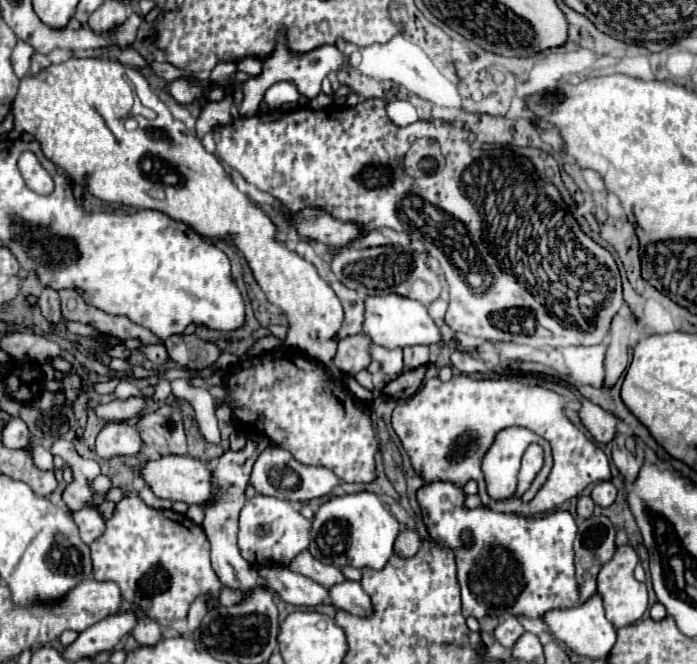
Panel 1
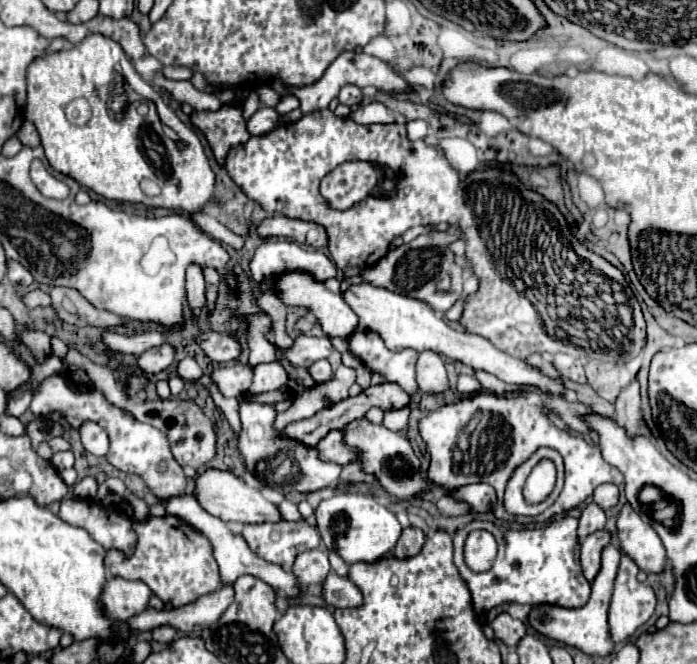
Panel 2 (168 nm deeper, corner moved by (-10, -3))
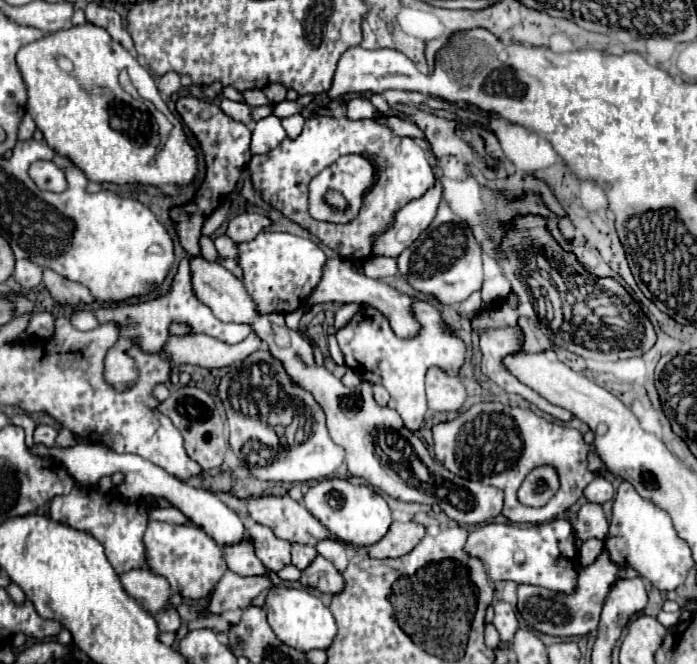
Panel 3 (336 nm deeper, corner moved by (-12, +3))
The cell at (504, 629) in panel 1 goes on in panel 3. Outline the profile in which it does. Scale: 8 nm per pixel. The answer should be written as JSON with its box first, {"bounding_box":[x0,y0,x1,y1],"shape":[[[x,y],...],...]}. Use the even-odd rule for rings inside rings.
{"bounding_box":[494,601,518,643],"shape":[[[498,601],[494,605],[494,627],[500,633],[500,639],[504,643],[510,643],[514,639],[514,633],[518,631],[518,619],[514,609],[506,601]]]}

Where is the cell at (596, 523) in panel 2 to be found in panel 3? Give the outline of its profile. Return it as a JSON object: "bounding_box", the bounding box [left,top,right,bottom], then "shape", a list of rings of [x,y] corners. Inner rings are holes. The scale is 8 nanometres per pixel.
{"bounding_box":[574,503,608,541],"shape":[[[584,503],[578,511],[578,519],[574,523],[574,533],[578,539],[600,539],[604,541],[608,535],[608,521],[602,505]]]}

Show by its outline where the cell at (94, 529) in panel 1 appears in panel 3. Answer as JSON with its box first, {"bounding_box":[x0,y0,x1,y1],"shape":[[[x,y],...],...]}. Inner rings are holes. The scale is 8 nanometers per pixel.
{"bounding_box":[50,487,156,575],"shape":[[[74,487],[72,493],[62,495],[62,497],[54,497],[52,505],[50,505],[50,517],[54,521],[72,525],[74,529],[84,529],[88,533],[92,533],[92,537],[96,537],[104,549],[106,549],[106,557],[110,561],[110,565],[114,567],[114,571],[118,575],[142,567],[144,565],[144,531],[148,525],[146,519],[146,507],[156,505],[156,503],[146,503],[144,501],[144,509],[136,503],[130,501],[120,501],[116,495],[110,493],[102,493],[94,487]]]}

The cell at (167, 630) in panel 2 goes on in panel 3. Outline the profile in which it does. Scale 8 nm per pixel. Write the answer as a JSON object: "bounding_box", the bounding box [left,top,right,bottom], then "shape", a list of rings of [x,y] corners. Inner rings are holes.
{"bounding_box":[158,609,180,631],"shape":[[[168,609],[158,617],[158,629],[160,631],[178,631],[180,627],[180,617],[176,609]]]}

